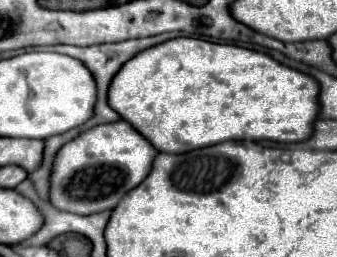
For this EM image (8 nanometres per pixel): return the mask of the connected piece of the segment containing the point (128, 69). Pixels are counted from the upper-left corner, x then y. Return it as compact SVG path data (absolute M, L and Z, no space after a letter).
M171 38L167 42L161 42L153 48L139 52L123 68L119 68L119 74L115 74L115 78L111 80L111 86L109 86L109 106L113 106L115 112L123 120L127 120L143 138L147 138L147 142L151 142L151 146L155 146L157 152L181 154L187 150L205 148L205 146L219 144L225 140L255 140L255 142L271 140L271 142L289 144L289 142L301 142L303 138L307 138L307 134L311 134L311 122L315 122L315 118L317 118L315 110L319 110L319 86L315 86L315 82L311 82L311 78L307 78L307 74L287 68L263 52L239 48L233 44L215 44L215 42L207 42L207 40L199 40L199 38Z

